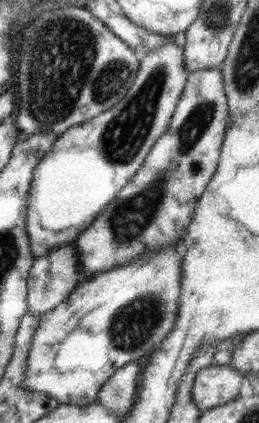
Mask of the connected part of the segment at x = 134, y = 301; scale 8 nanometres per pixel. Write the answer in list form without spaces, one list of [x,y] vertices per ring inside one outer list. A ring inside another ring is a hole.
[[[182,238],[178,241],[171,242],[167,246],[163,246],[159,250],[147,250],[143,256],[135,258],[124,266],[117,266],[107,270],[106,272],[98,272],[93,274],[90,278],[86,278],[80,281],[76,288],[63,300],[56,308],[39,315],[39,323],[35,328],[33,339],[31,340],[30,350],[27,352],[28,370],[25,371],[25,375],[22,379],[22,384],[27,390],[35,390],[36,392],[43,392],[55,398],[59,404],[68,405],[87,405],[90,403],[96,403],[98,393],[102,388],[102,385],[121,367],[126,364],[135,362],[142,356],[148,356],[152,351],[156,350],[159,346],[159,342],[171,331],[174,326],[175,316],[178,312],[179,296],[181,291],[181,278],[182,278],[182,259],[184,256],[184,250],[180,244]],[[74,330],[84,330],[88,334],[88,346],[80,346],[80,352],[60,352],[60,344],[64,342],[65,338],[68,338]]]

